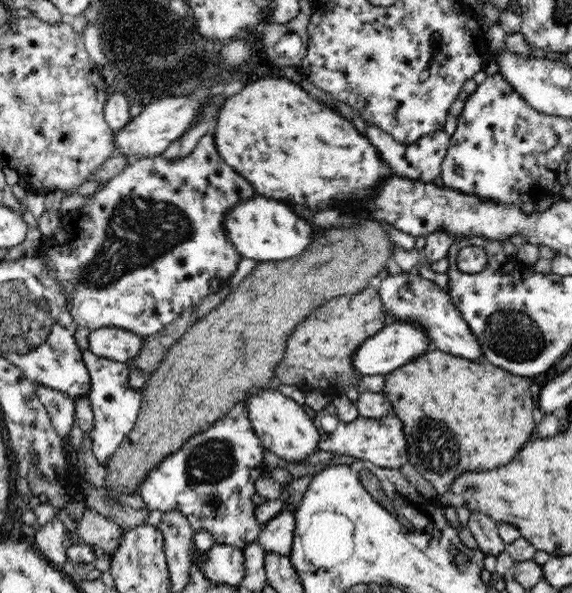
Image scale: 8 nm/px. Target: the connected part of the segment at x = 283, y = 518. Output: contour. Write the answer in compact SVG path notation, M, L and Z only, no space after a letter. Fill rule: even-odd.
M281 509L276 517L260 525L258 541L264 551L291 556L295 523L293 511Z

